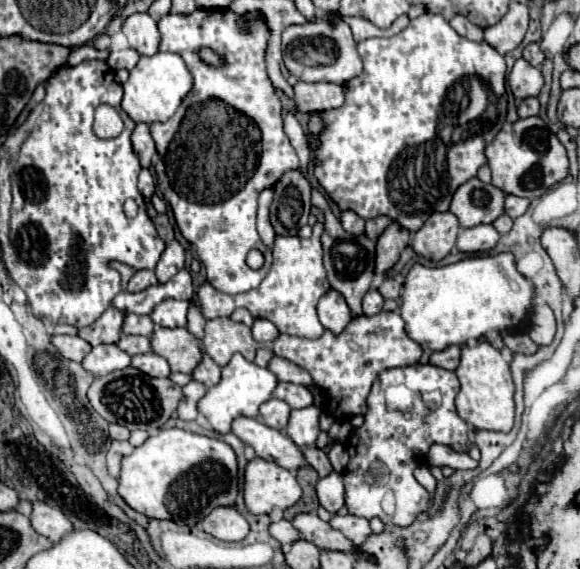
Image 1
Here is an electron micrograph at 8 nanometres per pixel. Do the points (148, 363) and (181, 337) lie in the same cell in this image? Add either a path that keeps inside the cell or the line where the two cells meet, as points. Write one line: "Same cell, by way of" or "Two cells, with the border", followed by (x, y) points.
Two cells, with the border (152, 351), (155, 352), (155, 354), (158, 354), (159, 356), (163, 356), (163, 358), (167, 360), (171, 369), (171, 373)

